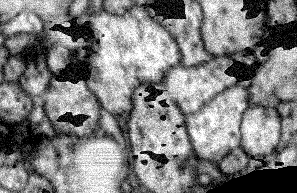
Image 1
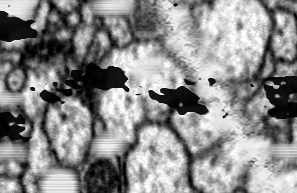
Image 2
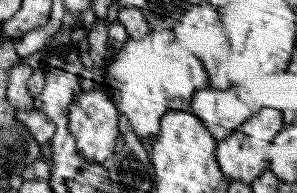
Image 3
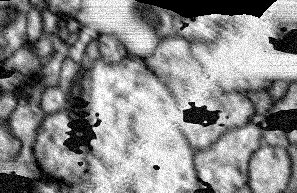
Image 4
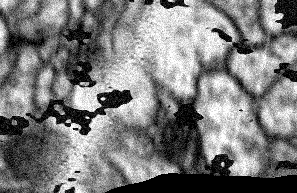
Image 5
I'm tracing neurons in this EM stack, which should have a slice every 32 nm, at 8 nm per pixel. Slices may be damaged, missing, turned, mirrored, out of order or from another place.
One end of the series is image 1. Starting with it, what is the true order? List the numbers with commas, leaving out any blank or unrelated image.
1, 4, 5, 3, 2

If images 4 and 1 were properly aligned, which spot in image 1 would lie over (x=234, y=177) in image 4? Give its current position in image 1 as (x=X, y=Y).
(x=229, y=140)

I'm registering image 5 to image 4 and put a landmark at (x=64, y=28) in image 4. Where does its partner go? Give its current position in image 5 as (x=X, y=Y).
(x=107, y=0)

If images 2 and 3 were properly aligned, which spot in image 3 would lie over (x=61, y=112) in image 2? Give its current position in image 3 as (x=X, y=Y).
(x=85, y=111)

